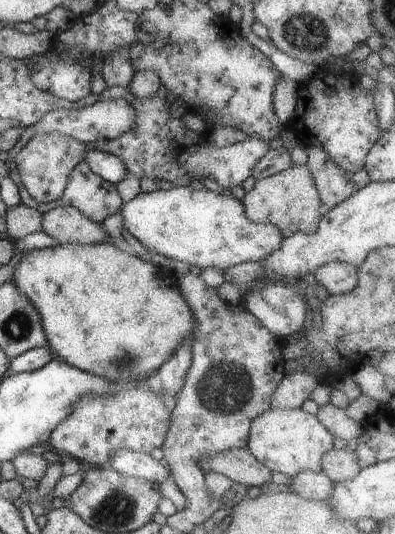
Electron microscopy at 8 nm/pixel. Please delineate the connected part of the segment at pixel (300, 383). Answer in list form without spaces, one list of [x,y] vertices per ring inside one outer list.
[[[305,371],[284,374],[281,383],[275,387],[275,393],[271,397],[271,408],[299,408],[309,398],[309,393],[317,384],[316,378]]]

